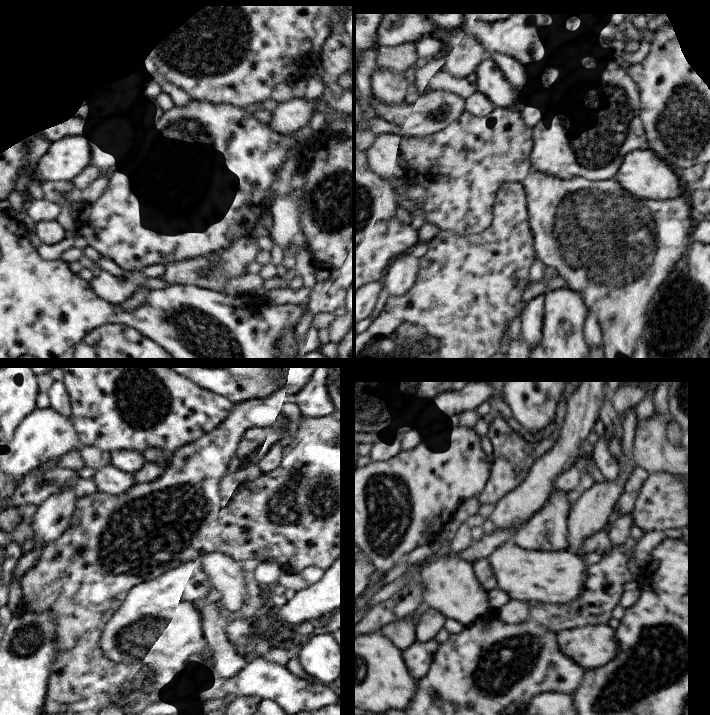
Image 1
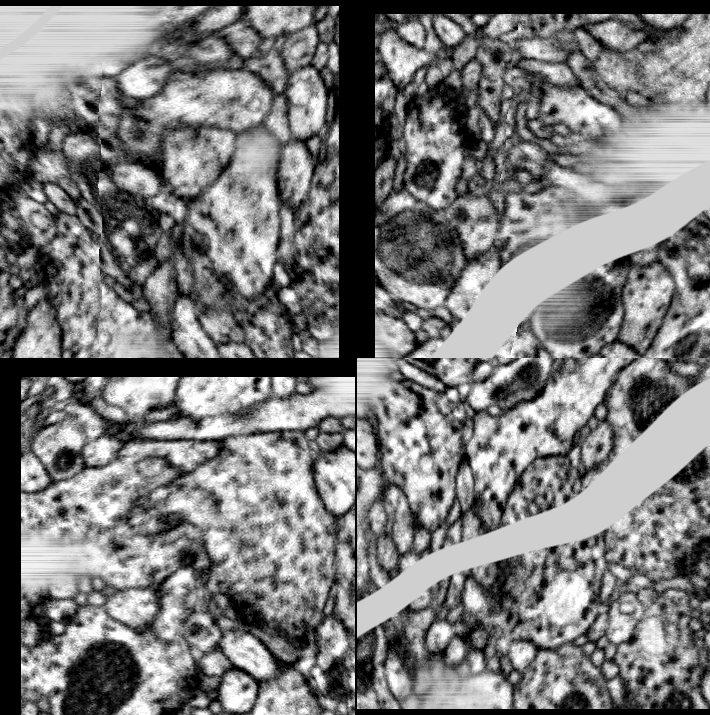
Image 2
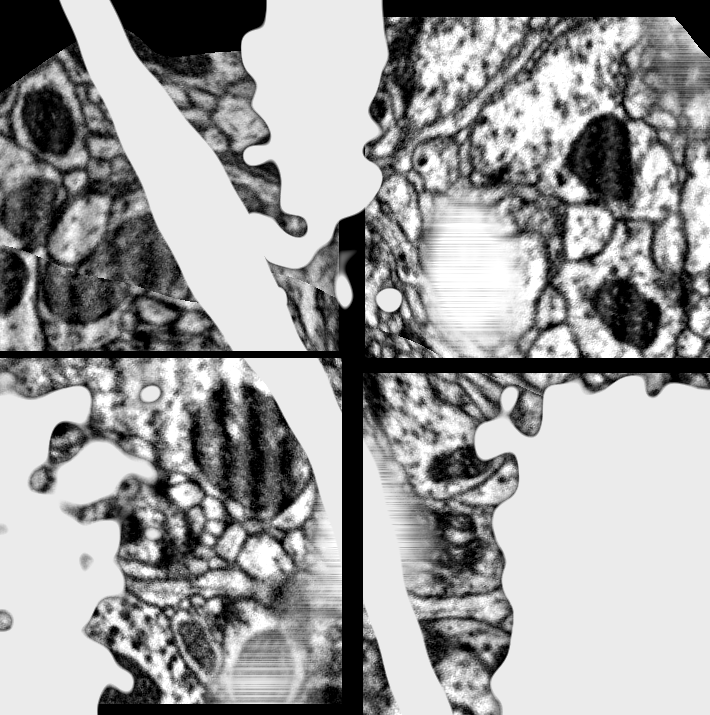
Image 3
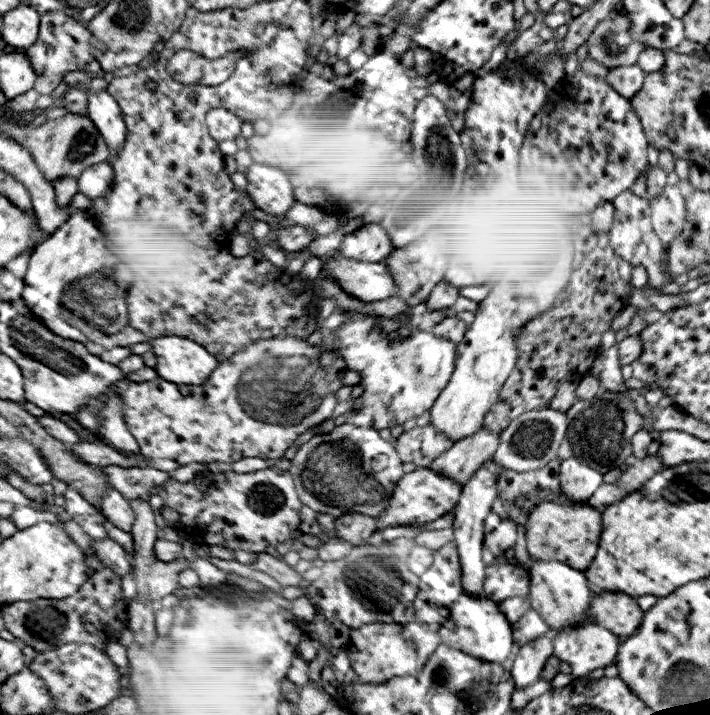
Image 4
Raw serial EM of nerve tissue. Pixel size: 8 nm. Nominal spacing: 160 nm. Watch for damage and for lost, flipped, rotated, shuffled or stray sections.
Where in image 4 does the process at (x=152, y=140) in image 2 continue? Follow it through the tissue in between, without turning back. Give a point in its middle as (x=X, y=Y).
(x=559, y=593)

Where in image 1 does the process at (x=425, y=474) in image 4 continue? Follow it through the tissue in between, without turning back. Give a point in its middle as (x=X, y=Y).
(x=551, y=578)

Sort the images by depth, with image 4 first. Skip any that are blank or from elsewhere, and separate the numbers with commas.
4, 2, 1, 3

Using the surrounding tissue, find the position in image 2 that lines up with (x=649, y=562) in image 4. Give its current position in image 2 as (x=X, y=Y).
(x=250, y=222)

